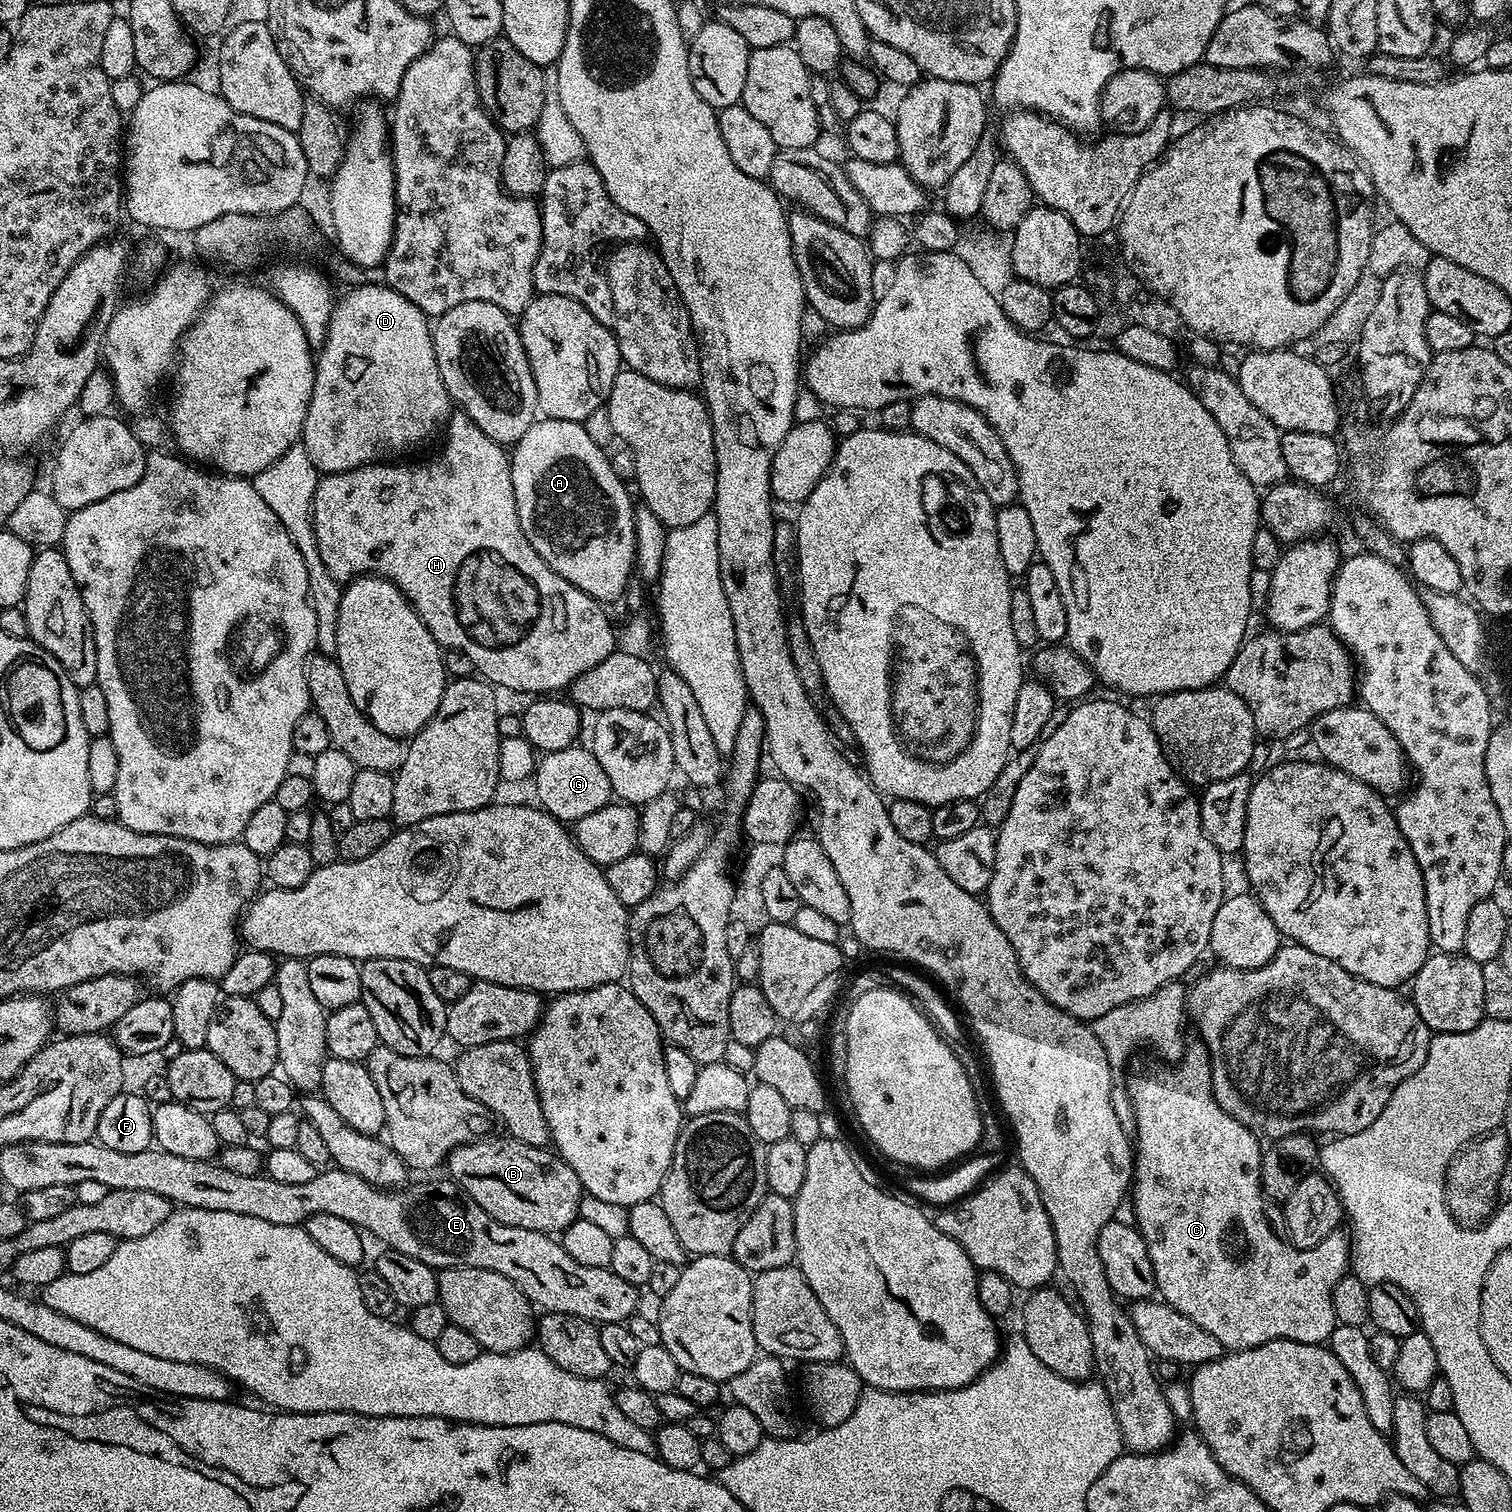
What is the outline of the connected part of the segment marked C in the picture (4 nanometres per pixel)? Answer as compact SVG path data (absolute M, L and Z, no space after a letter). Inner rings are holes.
M1202 1042L1189 1043L1184 1049L1184 1055L1179 1061L1171 1066L1160 1066L1157 1072L1148 1072L1145 1076L1136 1076L1129 1084L1126 1084L1128 1099L1132 1102L1132 1116L1136 1120L1136 1131L1134 1133L1134 1179L1130 1185L1130 1204L1132 1200L1132 1208L1136 1211L1136 1220L1134 1219L1135 1227L1140 1230L1140 1237L1146 1242L1146 1250L1150 1254L1150 1262L1154 1270L1154 1278L1156 1279L1156 1292L1162 1297L1163 1303L1169 1304L1173 1310L1180 1312L1186 1318L1190 1318L1190 1322L1196 1322L1202 1330L1206 1330L1206 1334L1212 1334L1214 1338L1218 1338L1218 1342L1225 1350L1239 1350L1241 1348L1257 1348L1271 1340L1293 1340L1294 1342L1302 1342L1303 1344L1324 1344L1328 1337L1331 1336L1336 1328L1336 1315L1334 1314L1334 1306L1332 1305L1332 1291L1334 1286L1350 1268L1350 1240L1347 1235L1343 1236L1343 1231L1337 1230L1332 1232L1322 1241L1317 1248L1294 1248L1286 1246L1286 1240L1278 1231L1284 1226L1284 1213L1279 1203L1273 1203L1268 1199L1268 1196L1263 1192L1263 1186L1260 1184L1260 1159L1262 1155L1261 1137L1255 1132L1251 1132L1246 1126L1242 1126L1242 1122L1238 1122L1230 1114L1226 1114L1226 1110L1222 1110L1222 1106L1218 1106L1218 1102L1214 1098L1214 1090L1212 1089L1212 1067L1208 1061L1208 1047Z

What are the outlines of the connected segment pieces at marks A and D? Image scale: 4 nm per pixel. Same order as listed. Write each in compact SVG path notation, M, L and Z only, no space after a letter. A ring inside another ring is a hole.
M540 418L528 427L526 434L522 434L520 440L516 441L510 459L512 461L512 481L514 482L514 498L518 506L518 518L520 519L524 536L530 542L530 546L534 546L536 553L556 573L562 578L566 578L566 582L578 586L578 590L590 594L595 600L609 602L608 600L618 599L619 601L625 595L625 588L629 584L630 577L633 575L636 562L636 535L634 534L634 518L632 517L634 503L632 504L631 498L628 497L628 492L624 489L624 484L620 481L619 474L612 469L612 464L608 461L607 454L596 445L595 438L584 427L583 423L574 420Z
M365 282L349 287L345 292L348 293L341 300L339 297L333 303L330 322L328 323L328 333L324 343L319 345L318 355L314 360L316 369L314 390L306 410L306 422L302 433L303 446L310 454L317 473L320 474L349 472L367 464L388 462L393 458L403 457L400 456L403 452L408 452L411 448L426 443L436 431L439 433L447 425L449 415L454 408L452 401L448 399L448 391L442 382L442 374L438 370L438 358L434 358L434 342L432 341L432 329L428 315L422 310L418 310L418 306L414 306L414 302L410 302L410 298L402 298L402 294L398 294L383 282L377 282L377 284Z

